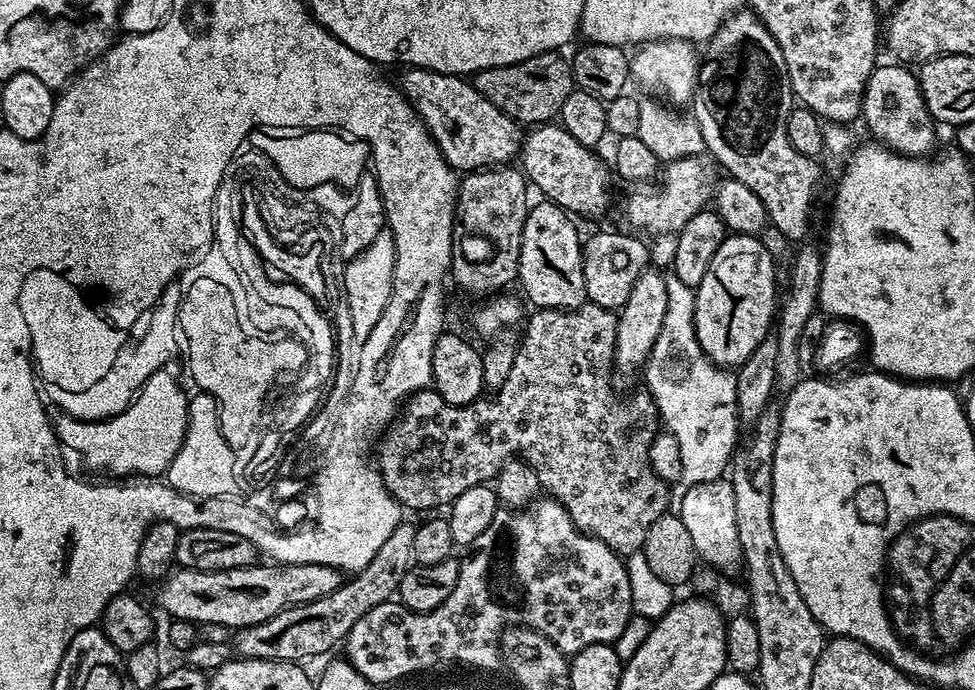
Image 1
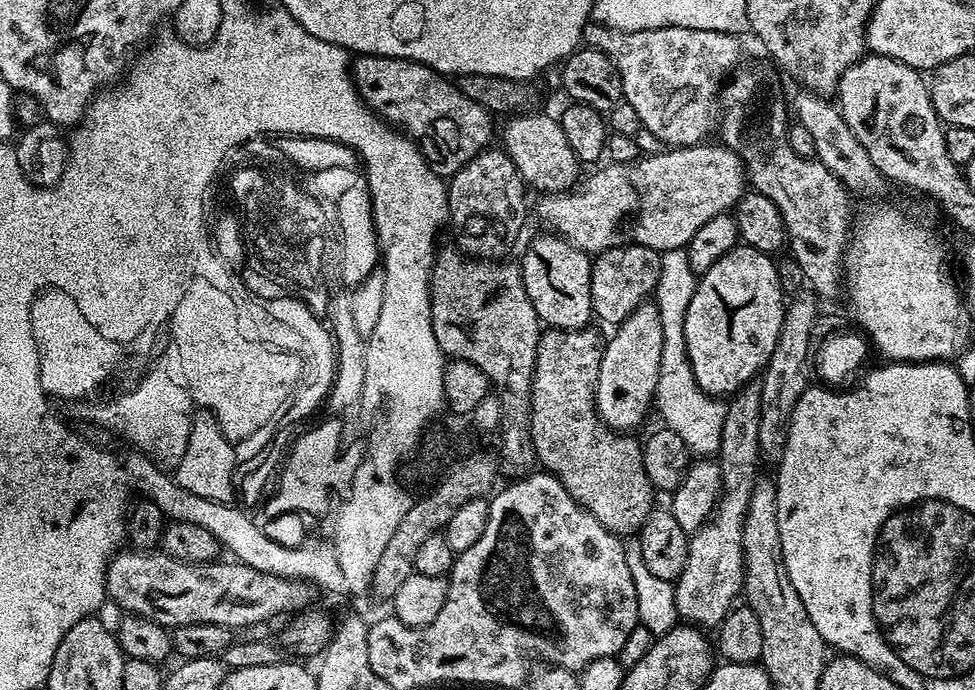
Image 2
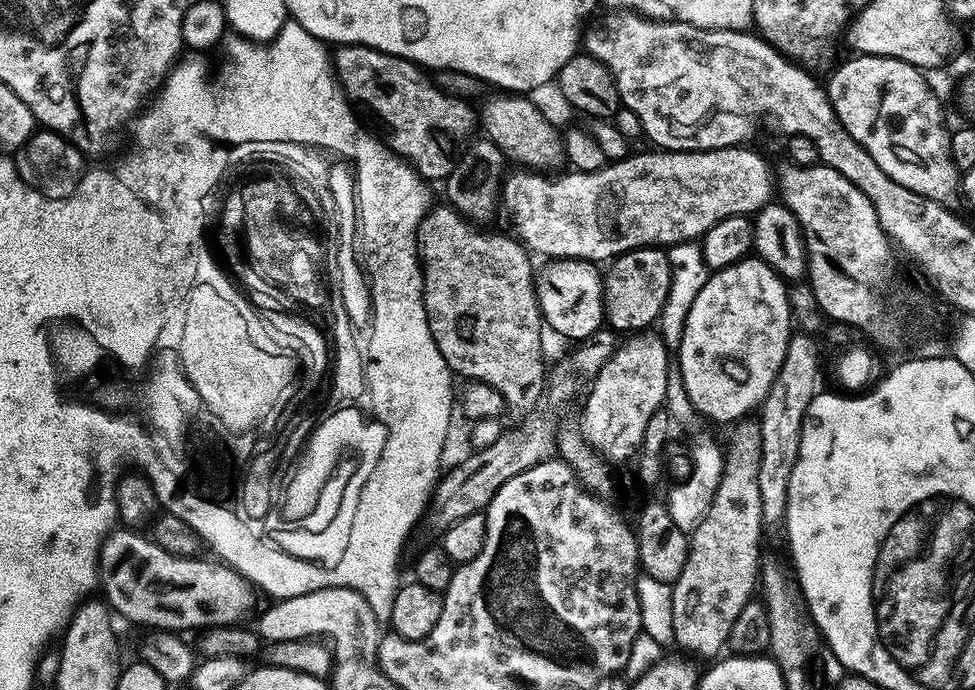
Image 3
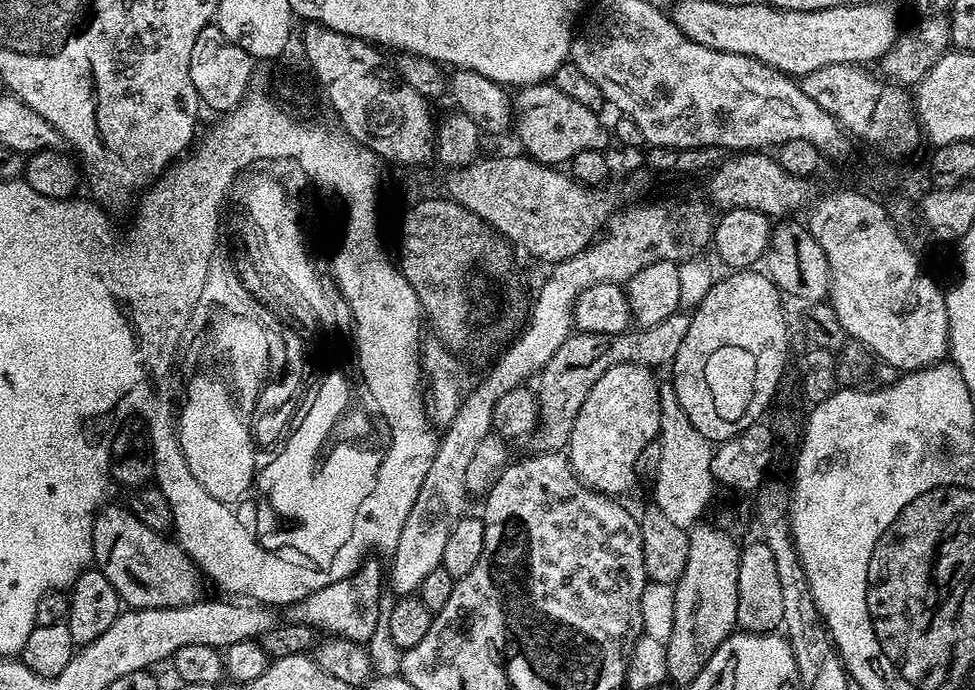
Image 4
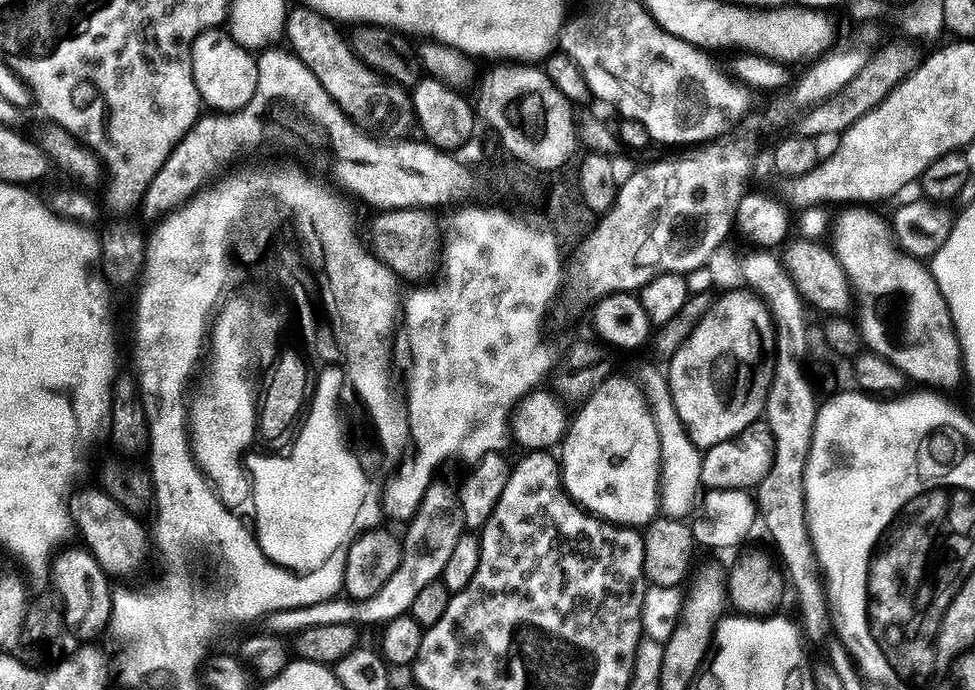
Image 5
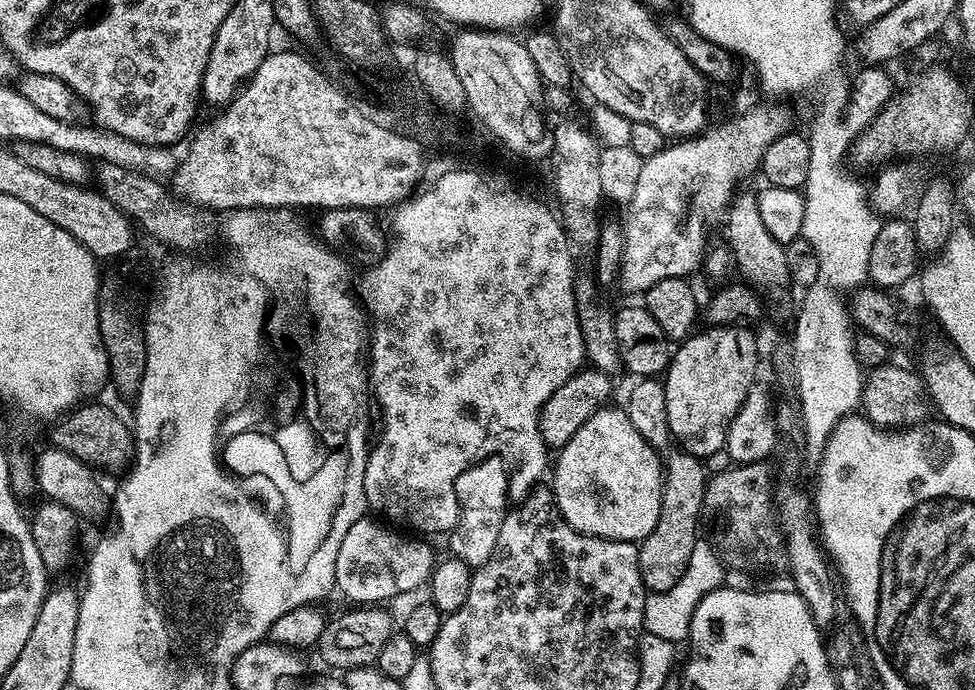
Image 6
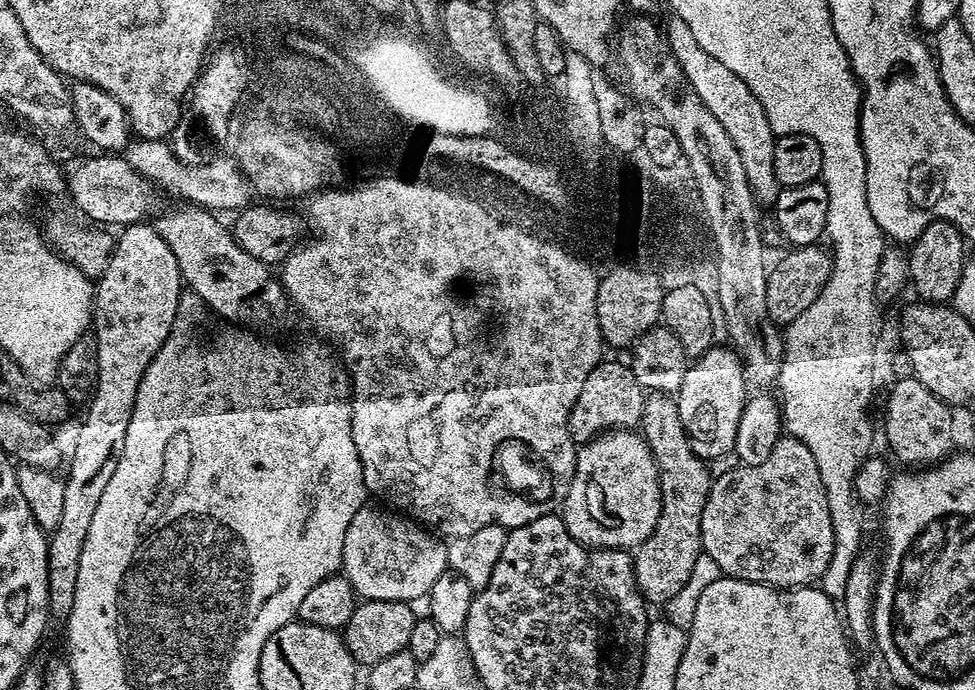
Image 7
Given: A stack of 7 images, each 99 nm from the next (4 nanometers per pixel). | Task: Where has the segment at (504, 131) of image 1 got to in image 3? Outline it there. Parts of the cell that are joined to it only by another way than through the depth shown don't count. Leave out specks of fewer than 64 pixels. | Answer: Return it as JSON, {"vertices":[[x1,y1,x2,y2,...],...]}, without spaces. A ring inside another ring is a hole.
{"vertices":[[342,44,335,49,334,75,359,119,390,151,412,165,421,178,443,181,451,174,456,143,472,124,474,128,474,108,467,99,447,96,411,60,361,44]]}

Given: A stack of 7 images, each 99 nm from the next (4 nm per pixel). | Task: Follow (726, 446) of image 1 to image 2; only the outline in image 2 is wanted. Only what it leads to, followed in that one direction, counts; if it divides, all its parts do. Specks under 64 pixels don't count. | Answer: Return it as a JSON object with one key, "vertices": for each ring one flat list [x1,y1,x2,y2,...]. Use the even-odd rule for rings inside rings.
{"vertices":[[675,248,660,253,660,273,654,293,654,303,662,318,662,362,658,370,658,386,654,397,655,411,660,411,663,427,678,434,696,458,712,458,719,453,723,422,728,404,723,399,710,396,701,390,688,361,684,341,686,310,690,310,690,298,698,283,698,274,690,266,685,249]]}

